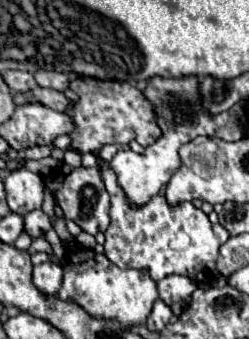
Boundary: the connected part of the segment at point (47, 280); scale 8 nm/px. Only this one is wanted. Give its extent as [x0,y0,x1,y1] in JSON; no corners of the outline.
[33,261,63,295]

